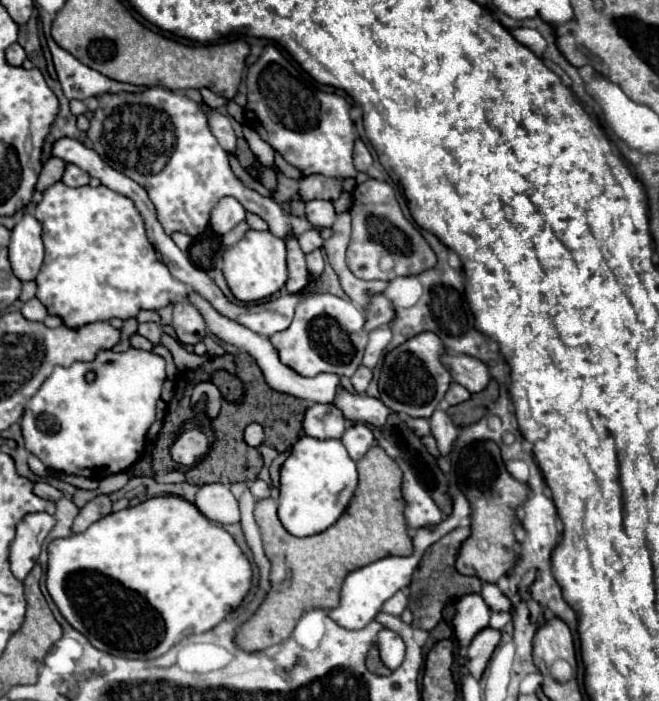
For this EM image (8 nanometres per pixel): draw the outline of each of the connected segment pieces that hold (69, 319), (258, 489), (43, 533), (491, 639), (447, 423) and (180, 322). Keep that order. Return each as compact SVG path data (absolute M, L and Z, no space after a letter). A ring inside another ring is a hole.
M55 183L43 193L41 203L35 207L35 217L43 227L45 245L45 259L35 279L37 299L47 307L49 315L63 317L67 327L109 321L111 317L129 319L135 317L141 309L157 311L169 303L175 303L177 297L185 299L191 291L187 285L177 281L163 263L157 261L153 245L145 235L143 217L135 209L133 201L105 185L85 185L73 189L65 183Z
M263 479L251 481L251 483L249 483L249 489L251 489L251 493L253 493L257 499L263 499L263 497L269 497L269 495L271 495L269 485L267 485L267 481L263 481Z
M29 513L19 521L15 539L9 545L11 573L19 581L23 581L27 573L33 569L41 553L41 545L53 527L55 527L55 517L49 513Z
M487 627L471 641L471 645L467 649L467 663L465 663L465 667L475 679L481 679L493 649L499 645L499 639L501 639L501 633L497 629Z
M439 409L429 417L429 425L431 425L431 435L437 441L439 453L443 457L447 457L449 451L451 451L451 447L453 447L453 441L457 439L459 429L453 425L453 421L447 417L447 413L439 411Z
M177 301L173 305L173 329L181 343L195 345L205 337L207 325L201 313L189 301Z

